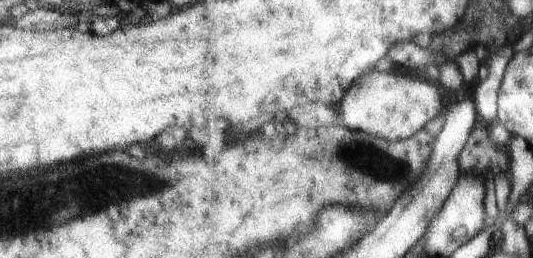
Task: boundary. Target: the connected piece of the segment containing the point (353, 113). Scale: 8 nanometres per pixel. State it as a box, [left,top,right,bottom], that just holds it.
[340,71,443,140]

